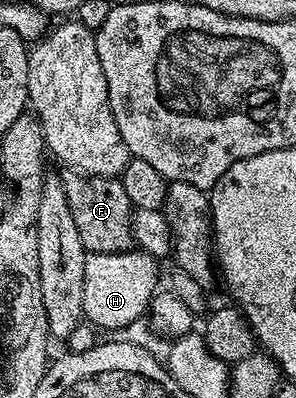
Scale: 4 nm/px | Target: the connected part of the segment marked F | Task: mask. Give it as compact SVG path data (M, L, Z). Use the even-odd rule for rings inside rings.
M69 172L63 178L67 192L67 204L71 204L71 216L75 220L75 228L79 230L79 240L83 240L86 251L91 254L116 254L119 250L130 249L133 241L133 212L131 200L127 200L127 192L121 184L120 177L90 178L76 172Z

